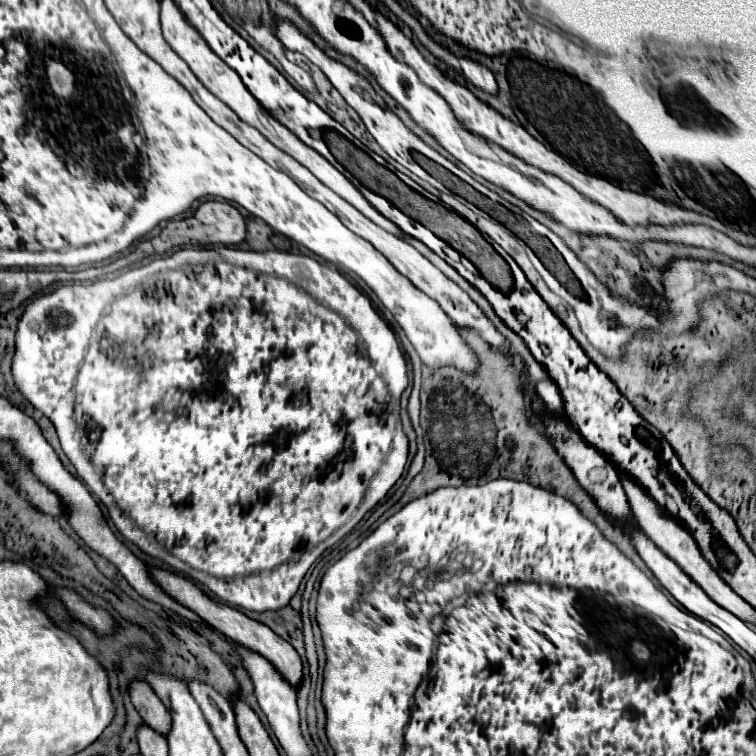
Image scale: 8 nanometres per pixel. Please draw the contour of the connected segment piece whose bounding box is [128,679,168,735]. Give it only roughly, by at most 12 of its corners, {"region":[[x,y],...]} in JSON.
{"region":[[146,681],[128,695],[146,725],[168,733],[168,711]]}

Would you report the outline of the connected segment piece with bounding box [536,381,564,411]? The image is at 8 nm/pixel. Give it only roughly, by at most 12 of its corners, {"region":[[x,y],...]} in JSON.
{"region":[[536,383],[540,397],[556,411],[564,409],[562,395],[556,385]]}

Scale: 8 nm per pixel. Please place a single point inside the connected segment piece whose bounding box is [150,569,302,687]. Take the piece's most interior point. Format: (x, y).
(234, 623)

